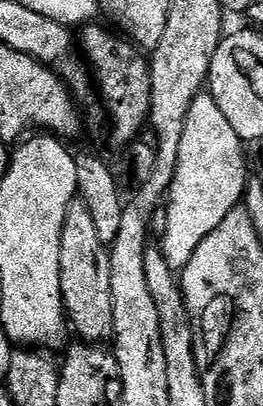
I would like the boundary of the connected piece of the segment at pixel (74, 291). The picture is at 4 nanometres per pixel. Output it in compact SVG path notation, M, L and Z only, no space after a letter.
M79 197L73 199L72 204L66 209L66 221L62 225L62 241L58 249L58 269L64 298L64 314L70 320L71 330L73 327L83 342L107 344L114 336L114 301L110 293L110 247L102 241L102 237L98 237L94 216L84 200Z

